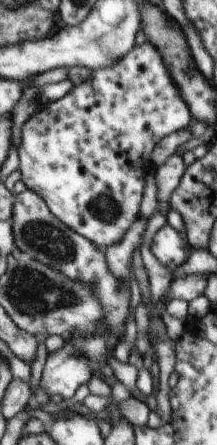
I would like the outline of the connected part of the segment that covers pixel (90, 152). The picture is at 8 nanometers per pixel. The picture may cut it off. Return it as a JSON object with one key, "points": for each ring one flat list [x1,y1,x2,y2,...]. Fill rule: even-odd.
{"points":[[148,41,141,45,135,44,132,51,128,51,116,65,103,69,92,69,91,76,86,81,74,85,61,99,50,101,50,103,38,108,38,111,22,125,21,144,18,148,18,156,20,157,18,169,22,173,21,181,26,184,27,190,42,197,51,212,62,220,68,228,86,237,100,249,116,246,116,243,120,243,120,239,124,238,124,235,127,234,136,223,136,219,138,219,138,213,140,213,138,209,140,209,140,201,142,201,142,193,144,193,144,181,146,181,147,164,144,161,148,159,152,147,158,147,162,135,175,134,180,129,188,129,188,125,194,123,187,104,184,103,184,99,180,95,180,89,176,85,175,77,172,76,166,61,160,55,159,49]]}

